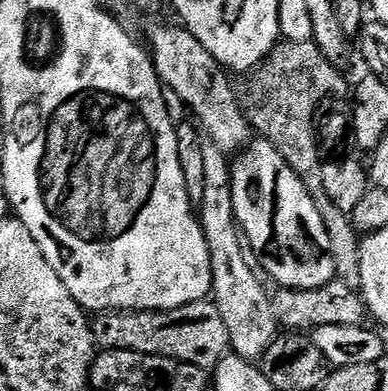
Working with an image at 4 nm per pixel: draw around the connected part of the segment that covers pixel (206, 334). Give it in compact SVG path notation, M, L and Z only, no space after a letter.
M210 300L184 304L175 310L108 310L93 319L92 329L95 343L102 350L131 350L168 356L196 364L207 372L213 371L231 349L224 316L220 316Z

